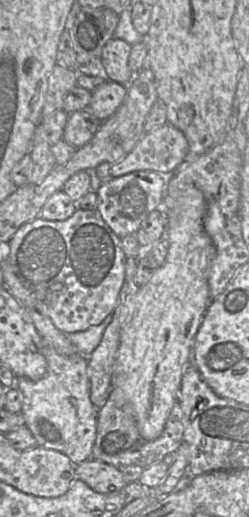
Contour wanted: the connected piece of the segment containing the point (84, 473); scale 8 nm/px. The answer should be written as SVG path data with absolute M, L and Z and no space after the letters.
M89 458L74 466L75 479L83 481L88 487L97 493L106 495L116 495L126 485L123 474L114 466Z

